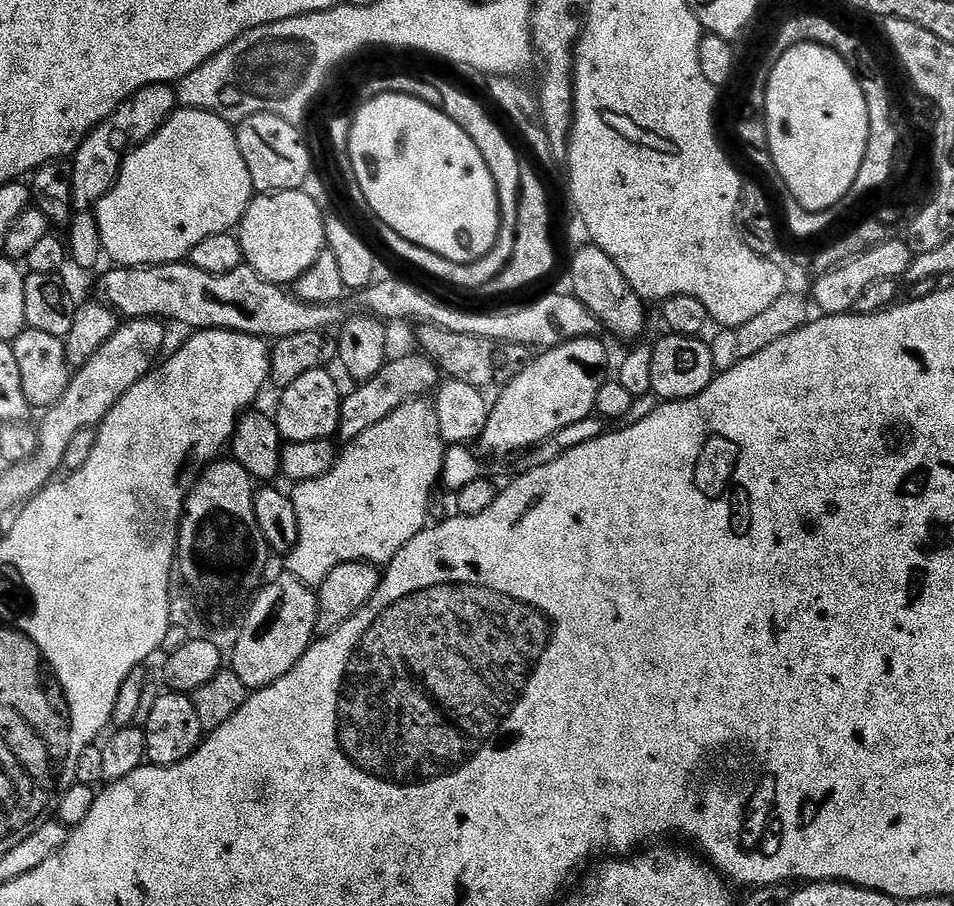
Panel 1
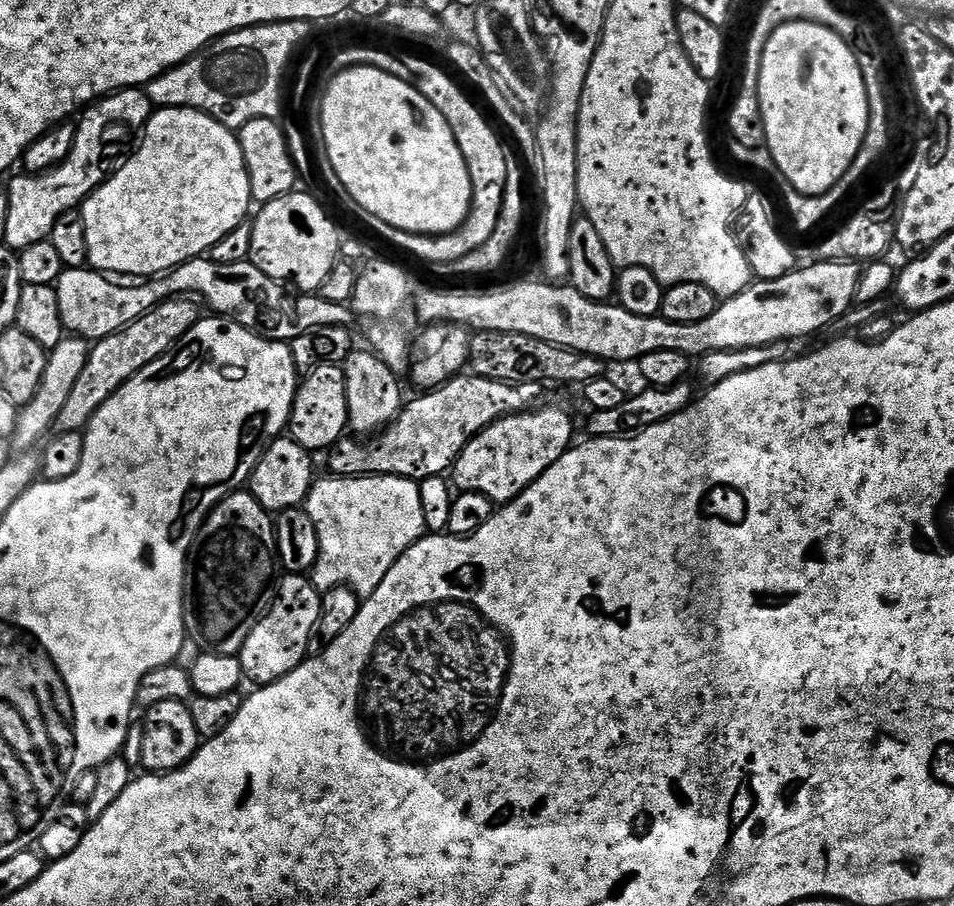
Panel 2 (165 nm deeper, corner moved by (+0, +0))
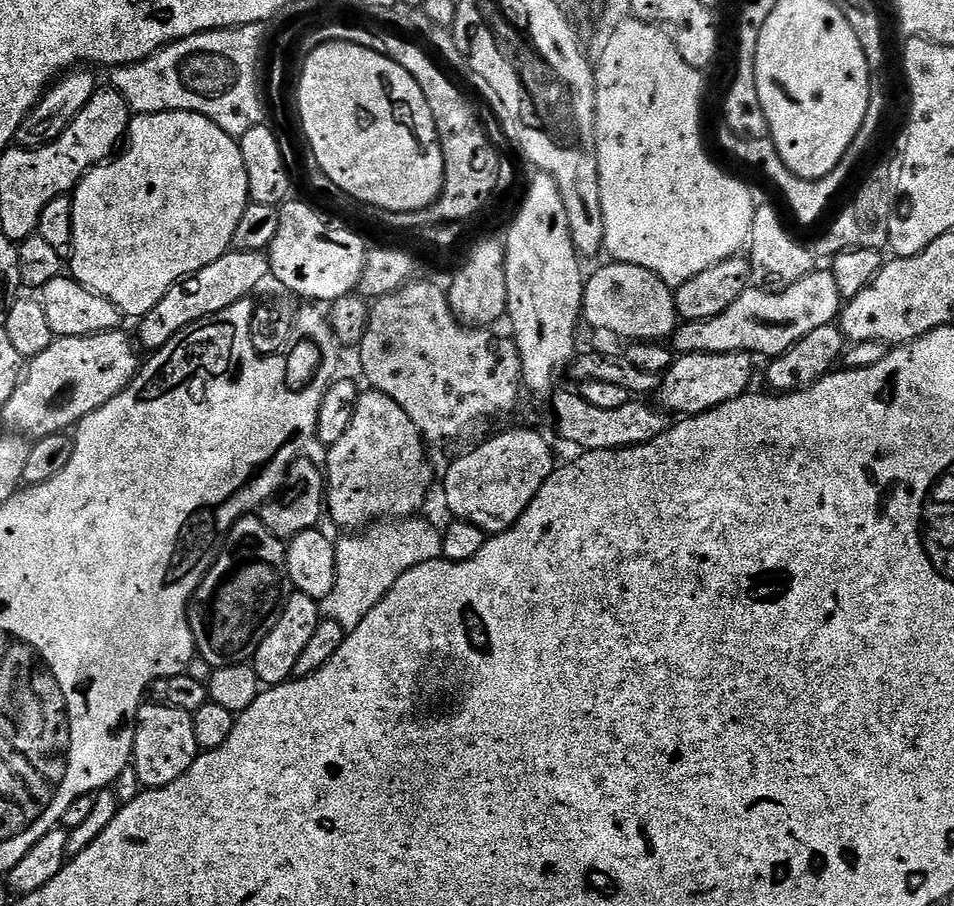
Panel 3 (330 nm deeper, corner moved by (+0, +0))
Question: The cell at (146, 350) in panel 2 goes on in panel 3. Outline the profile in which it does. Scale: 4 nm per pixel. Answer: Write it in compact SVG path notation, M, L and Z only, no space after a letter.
M230 250L222 258L210 262L210 266L180 280L164 295L162 302L154 306L154 310L139 317L141 344L139 347L155 350L166 346L166 342L170 342L170 338L174 338L174 334L178 334L182 329L226 310L226 306L234 306L234 302L249 299L253 295L251 292L264 279L267 281L269 276L268 258L264 252Z

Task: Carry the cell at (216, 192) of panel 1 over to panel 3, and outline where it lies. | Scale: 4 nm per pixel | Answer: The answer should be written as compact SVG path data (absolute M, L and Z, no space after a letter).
M153 112L151 114L133 115L128 126L126 147L123 151L111 162L97 166L91 172L87 172L83 180L74 189L72 196L72 254L70 257L72 269L70 269L70 275L73 280L78 281L82 286L86 286L94 294L106 298L125 317L139 318L145 316L150 310L154 310L154 306L158 306L158 302L162 302L164 295L176 283L188 276L193 276L198 270L210 266L210 262L222 258L230 251L234 229L238 226L239 220L242 219L242 210L246 210L249 203L246 164L242 162L242 150L237 137L226 134L226 130L222 130L217 124L210 122L210 118L193 112Z

